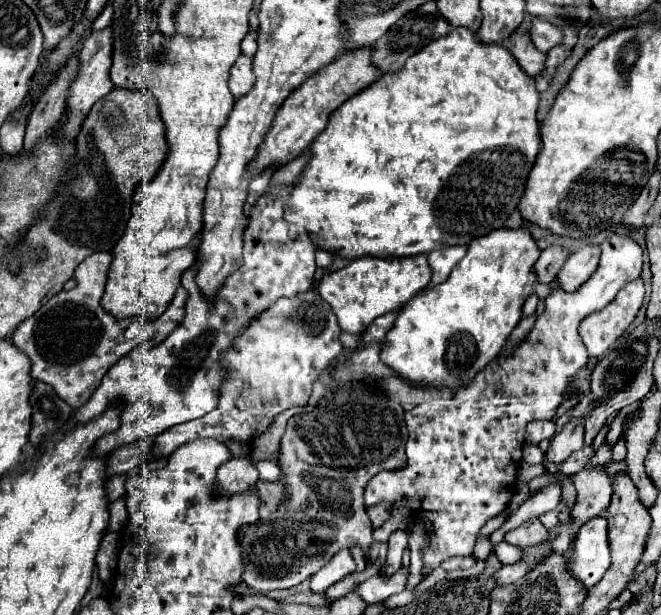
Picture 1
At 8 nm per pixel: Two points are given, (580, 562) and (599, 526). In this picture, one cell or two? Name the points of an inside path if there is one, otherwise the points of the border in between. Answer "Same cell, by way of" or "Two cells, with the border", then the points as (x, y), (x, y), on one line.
Same cell, by way of (595, 535)

